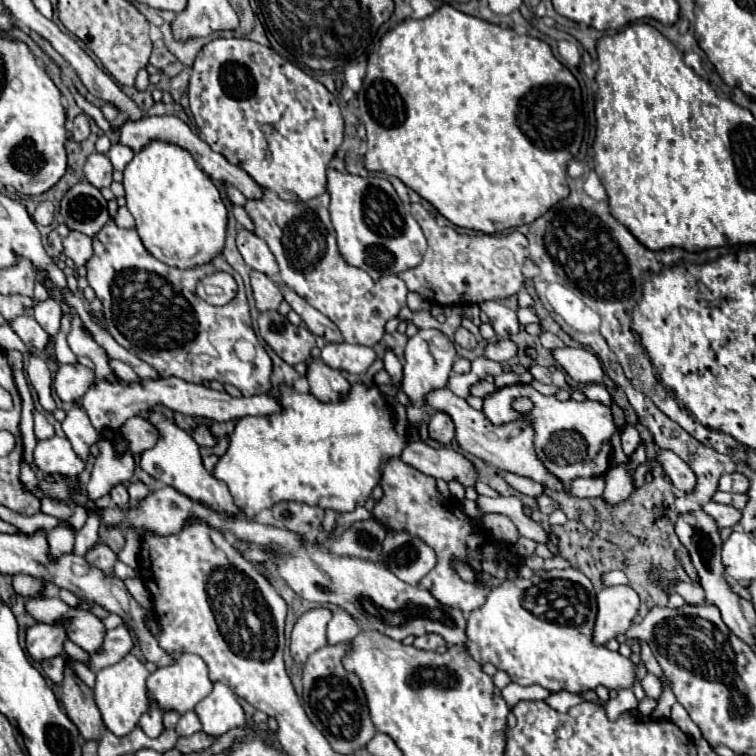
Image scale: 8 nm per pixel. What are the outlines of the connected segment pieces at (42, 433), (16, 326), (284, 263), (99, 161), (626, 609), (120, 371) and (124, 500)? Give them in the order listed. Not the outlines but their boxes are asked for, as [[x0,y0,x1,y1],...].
[[34,410,55,441],[11,317,49,351],[245,189,409,347],[83,151,113,189],[593,585,639,645],[109,359,139,381],[111,485,129,507]]

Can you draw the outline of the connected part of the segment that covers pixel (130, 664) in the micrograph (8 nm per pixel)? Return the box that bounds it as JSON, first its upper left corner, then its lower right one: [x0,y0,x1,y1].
[95,655,149,737]

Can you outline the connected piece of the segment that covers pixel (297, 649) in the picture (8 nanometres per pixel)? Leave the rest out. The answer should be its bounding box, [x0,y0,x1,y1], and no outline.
[291,607,333,663]

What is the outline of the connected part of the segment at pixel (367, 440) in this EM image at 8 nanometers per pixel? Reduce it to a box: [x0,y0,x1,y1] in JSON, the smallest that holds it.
[213,383,409,517]

